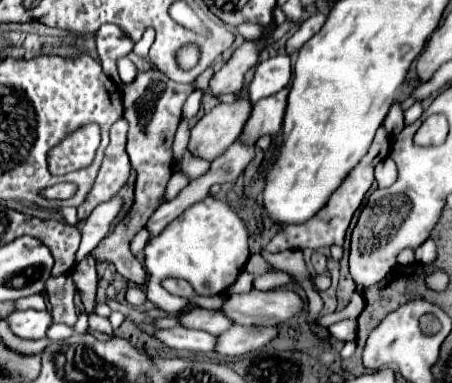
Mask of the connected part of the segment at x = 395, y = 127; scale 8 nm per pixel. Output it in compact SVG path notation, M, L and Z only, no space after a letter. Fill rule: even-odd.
M394 102L382 124L390 135L397 135L404 127L404 111Z

